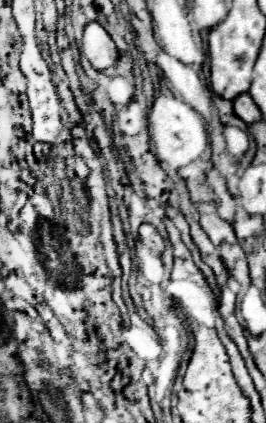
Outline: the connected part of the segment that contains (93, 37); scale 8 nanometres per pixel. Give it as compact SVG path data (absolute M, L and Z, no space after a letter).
M90 22L84 28L82 54L96 70L108 70L118 62L118 48L102 24Z

